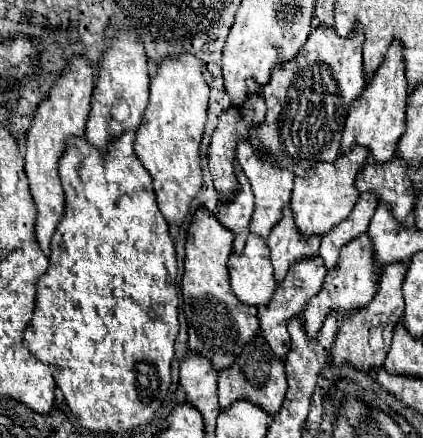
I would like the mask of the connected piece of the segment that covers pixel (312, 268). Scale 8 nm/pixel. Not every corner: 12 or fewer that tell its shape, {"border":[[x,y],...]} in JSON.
{"border":[[300,261],[276,287],[258,319],[264,339],[284,359],[286,325],[322,287],[324,261]]}

